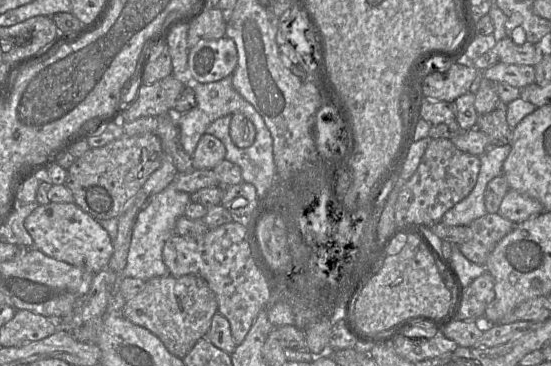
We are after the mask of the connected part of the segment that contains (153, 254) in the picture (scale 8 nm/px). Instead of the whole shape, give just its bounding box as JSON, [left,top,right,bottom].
[123,186,191,281]

